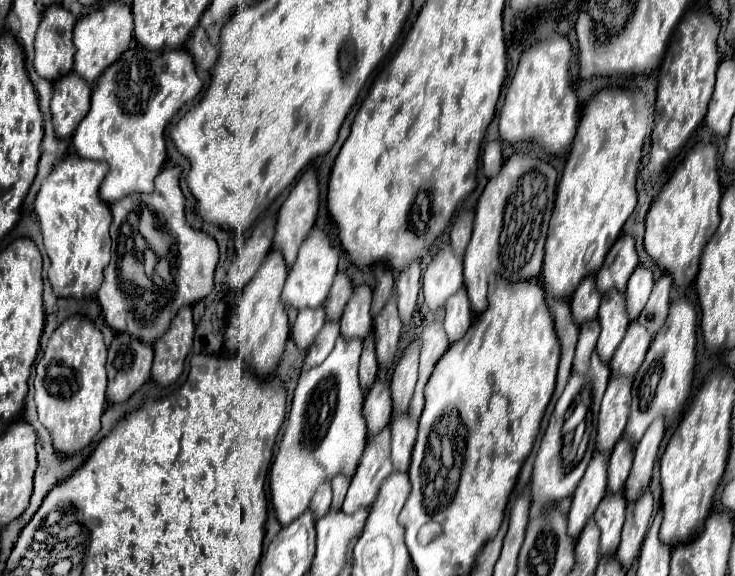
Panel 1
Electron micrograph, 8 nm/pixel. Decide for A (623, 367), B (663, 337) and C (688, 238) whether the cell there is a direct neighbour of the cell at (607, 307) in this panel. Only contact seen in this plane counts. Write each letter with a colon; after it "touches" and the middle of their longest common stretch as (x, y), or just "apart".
A: touches (620, 342)
B: apart
C: apart

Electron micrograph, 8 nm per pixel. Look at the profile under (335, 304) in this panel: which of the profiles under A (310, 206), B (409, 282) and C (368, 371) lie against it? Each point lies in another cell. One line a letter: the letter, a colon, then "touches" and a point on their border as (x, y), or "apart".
A: apart
B: apart
C: apart

